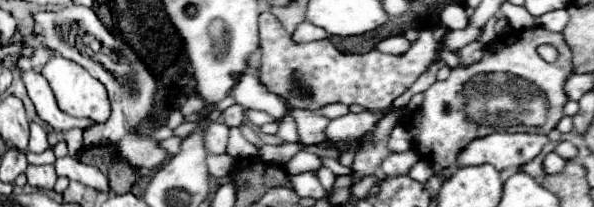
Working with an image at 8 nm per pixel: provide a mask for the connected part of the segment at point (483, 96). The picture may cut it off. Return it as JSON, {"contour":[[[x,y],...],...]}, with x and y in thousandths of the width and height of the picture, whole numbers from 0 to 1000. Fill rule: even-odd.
{"contour":[[[894,130],[827,198],[806,304],[783,333],[759,333],[753,382],[732,391],[715,440],[715,488],[695,546],[690,623],[709,768],[756,816],[766,807],[769,749],[796,671],[827,652],[830,633],[904,633],[921,652],[948,565],[948,507],[955,488],[948,420],[961,353],[961,246],[951,227],[944,159]],[[907,217],[931,217],[941,256],[938,295],[921,304],[911,285],[904,256]],[[746,517],[756,517],[756,536],[746,536]]]}

